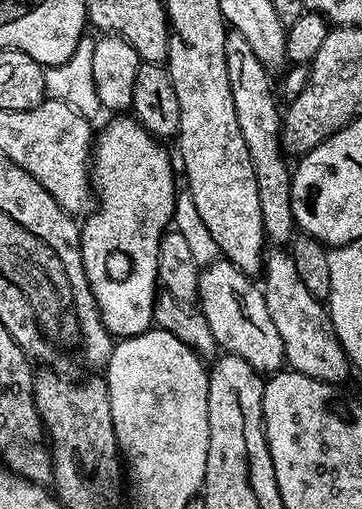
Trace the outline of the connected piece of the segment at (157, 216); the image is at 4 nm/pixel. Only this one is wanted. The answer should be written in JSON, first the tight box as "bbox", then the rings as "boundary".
{"bbox":[80,116,175,338],"boundary":[[[117,116],[96,137],[91,160],[91,186],[97,207],[80,225],[80,256],[92,296],[104,326],[115,338],[138,336],[152,327],[159,281],[158,254],[161,239],[174,219],[175,174],[165,146],[131,116]]]}

